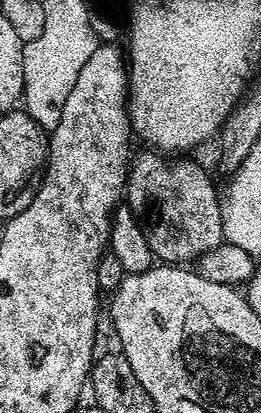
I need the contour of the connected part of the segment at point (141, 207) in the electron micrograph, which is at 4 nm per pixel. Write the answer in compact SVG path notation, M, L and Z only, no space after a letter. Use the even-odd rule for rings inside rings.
M157 151L145 152L149 153L141 153L138 157L136 154L131 161L127 182L128 208L146 218L153 217L153 222L147 225L153 249L173 249L175 245L175 251L159 251L158 262L178 267L196 262L198 257L210 253L225 241L219 189L217 193L203 166L185 161L189 159L170 159Z

